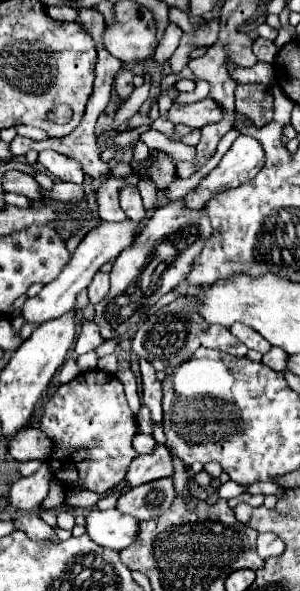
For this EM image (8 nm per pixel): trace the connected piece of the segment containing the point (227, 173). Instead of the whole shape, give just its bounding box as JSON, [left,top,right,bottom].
[189,136,265,210]

